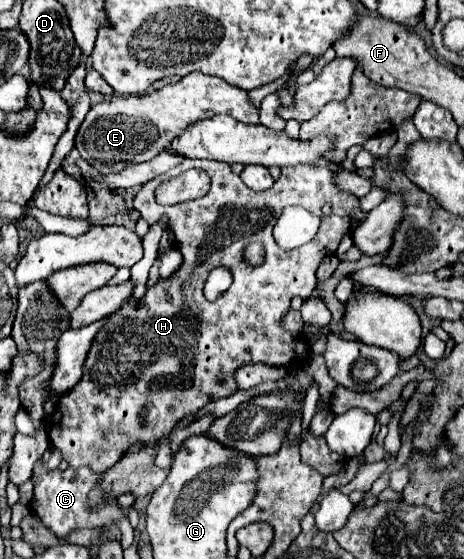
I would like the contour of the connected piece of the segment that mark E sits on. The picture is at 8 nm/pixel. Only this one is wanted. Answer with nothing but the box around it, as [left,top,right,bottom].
[74,72,260,174]

